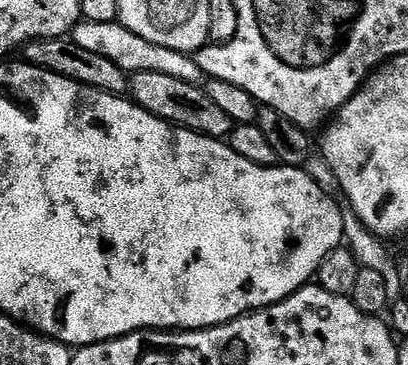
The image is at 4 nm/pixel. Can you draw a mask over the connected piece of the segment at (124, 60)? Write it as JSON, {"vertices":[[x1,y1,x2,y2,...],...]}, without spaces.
{"vertices":[[82,20,73,28,72,41,80,46,82,50,91,51,93,54,99,54,102,58,109,59,110,62,114,62,116,66,129,75,134,73,165,74,176,78,178,81,190,82,197,86,201,85,206,78,195,57,192,57,189,53,169,50,164,46,156,46,119,24,119,21,114,23,90,23]]}

